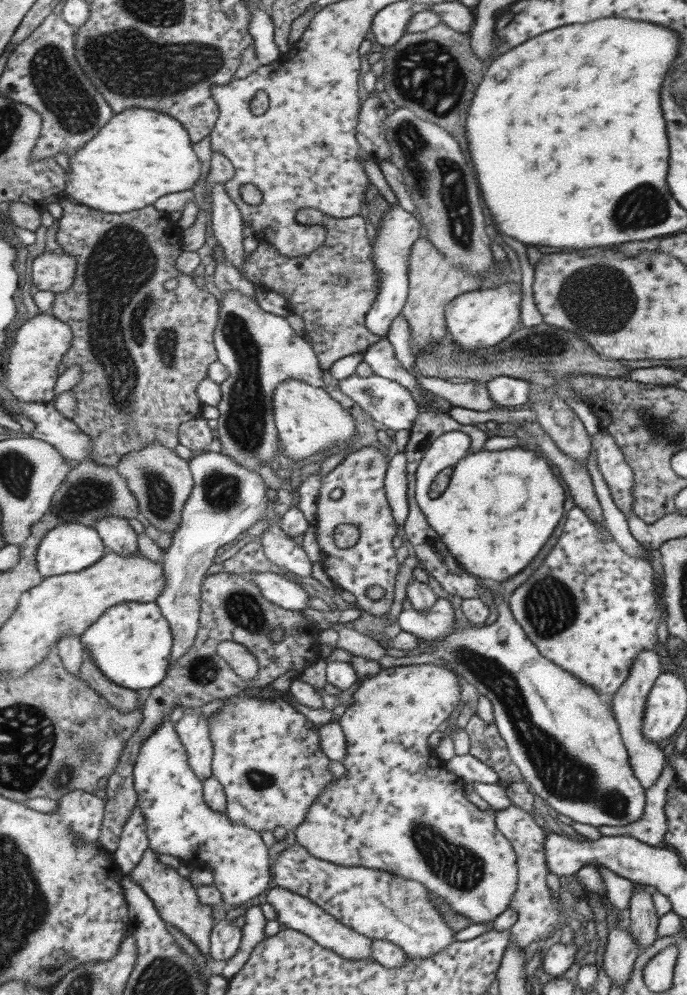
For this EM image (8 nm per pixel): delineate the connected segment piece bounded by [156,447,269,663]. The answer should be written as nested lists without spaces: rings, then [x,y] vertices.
[[[212,448],[190,459],[195,486],[183,510],[181,525],[162,562],[169,582],[156,603],[172,626],[171,663],[185,657],[193,648],[200,629],[202,590],[207,576],[214,571],[217,549],[233,542],[239,534],[267,517],[267,486],[257,470],[235,463],[229,456]]]

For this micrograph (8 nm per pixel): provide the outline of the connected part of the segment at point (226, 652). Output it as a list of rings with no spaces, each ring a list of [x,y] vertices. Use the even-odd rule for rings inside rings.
[[[233,641],[223,642],[218,647],[218,654],[225,658],[227,664],[233,668],[233,672],[241,678],[252,680],[257,676],[260,668],[258,658],[243,644]]]

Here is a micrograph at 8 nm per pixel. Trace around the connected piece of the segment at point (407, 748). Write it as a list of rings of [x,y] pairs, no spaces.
[[[435,664],[405,665],[383,669],[375,678],[360,681],[361,685],[353,695],[353,703],[347,707],[345,713],[340,717],[340,725],[343,727],[347,747],[347,756],[343,764],[348,768],[348,775],[336,778],[335,783],[325,790],[325,794],[317,799],[313,808],[309,811],[305,822],[294,831],[296,840],[301,846],[308,847],[311,854],[317,858],[323,858],[327,862],[340,864],[341,866],[365,866],[377,870],[389,871],[391,874],[413,878],[415,881],[423,882],[432,890],[435,896],[444,898],[454,913],[460,913],[475,923],[492,922],[492,920],[507,909],[511,895],[515,890],[517,867],[515,865],[515,853],[511,844],[495,827],[496,811],[489,808],[486,811],[479,810],[473,802],[465,798],[464,779],[453,773],[437,758],[435,748],[429,744],[429,737],[437,728],[447,722],[453,712],[459,708],[461,702],[461,684],[459,676],[447,666]]]

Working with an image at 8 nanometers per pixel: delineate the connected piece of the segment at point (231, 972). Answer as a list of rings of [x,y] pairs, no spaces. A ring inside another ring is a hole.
[[[251,903],[244,915],[245,924],[242,927],[243,940],[239,952],[227,961],[222,975],[226,979],[232,979],[251,958],[253,951],[265,938],[268,918],[265,916],[262,905]]]

